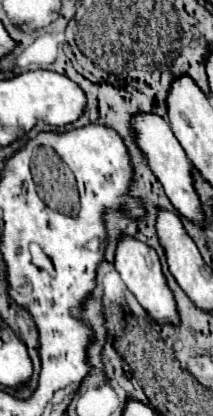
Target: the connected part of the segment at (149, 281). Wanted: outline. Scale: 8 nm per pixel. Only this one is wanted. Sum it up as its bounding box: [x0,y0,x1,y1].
[116,238,180,326]

